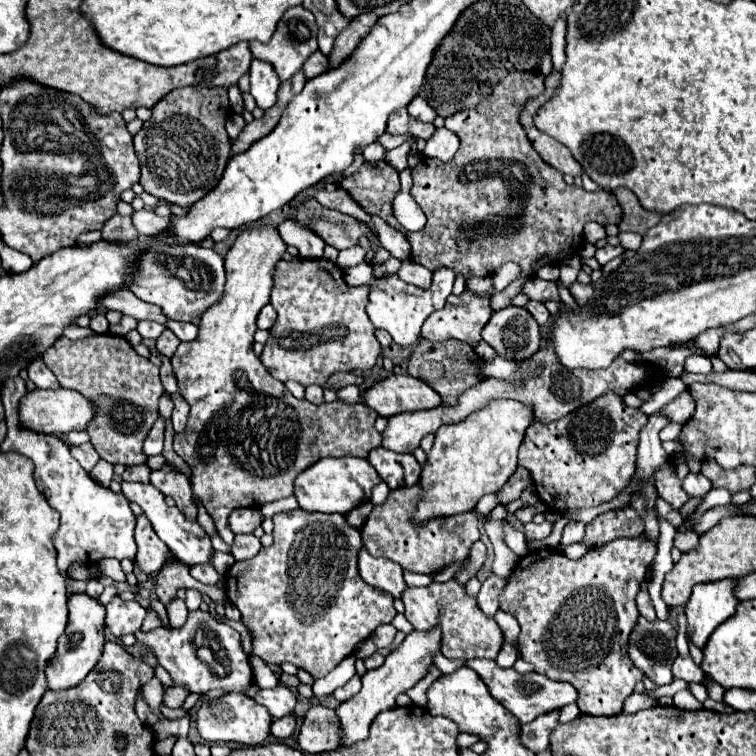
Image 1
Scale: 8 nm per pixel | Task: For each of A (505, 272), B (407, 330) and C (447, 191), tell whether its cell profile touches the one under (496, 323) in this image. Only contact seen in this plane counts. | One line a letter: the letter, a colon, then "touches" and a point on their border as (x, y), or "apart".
A: apart
B: apart
C: touches (501, 308)

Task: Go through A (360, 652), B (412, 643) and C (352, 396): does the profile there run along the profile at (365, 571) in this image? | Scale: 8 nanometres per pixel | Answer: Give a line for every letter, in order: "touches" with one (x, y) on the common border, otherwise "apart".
A: apart
B: apart
C: apart

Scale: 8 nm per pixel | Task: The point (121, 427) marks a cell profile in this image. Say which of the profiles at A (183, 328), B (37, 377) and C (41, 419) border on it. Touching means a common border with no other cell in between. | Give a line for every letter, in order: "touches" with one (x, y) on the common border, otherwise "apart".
A: apart
B: touches (51, 371)
C: touches (84, 398)

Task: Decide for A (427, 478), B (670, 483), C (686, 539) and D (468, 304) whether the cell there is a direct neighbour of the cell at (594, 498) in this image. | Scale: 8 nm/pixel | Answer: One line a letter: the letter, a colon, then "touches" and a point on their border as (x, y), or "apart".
A: touches (521, 442)
B: apart
C: apart
D: apart

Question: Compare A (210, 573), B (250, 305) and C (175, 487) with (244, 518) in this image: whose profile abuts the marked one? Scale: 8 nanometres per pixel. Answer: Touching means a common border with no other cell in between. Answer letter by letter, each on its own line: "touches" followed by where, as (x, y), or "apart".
A: apart
B: touches (233, 510)
C: apart

